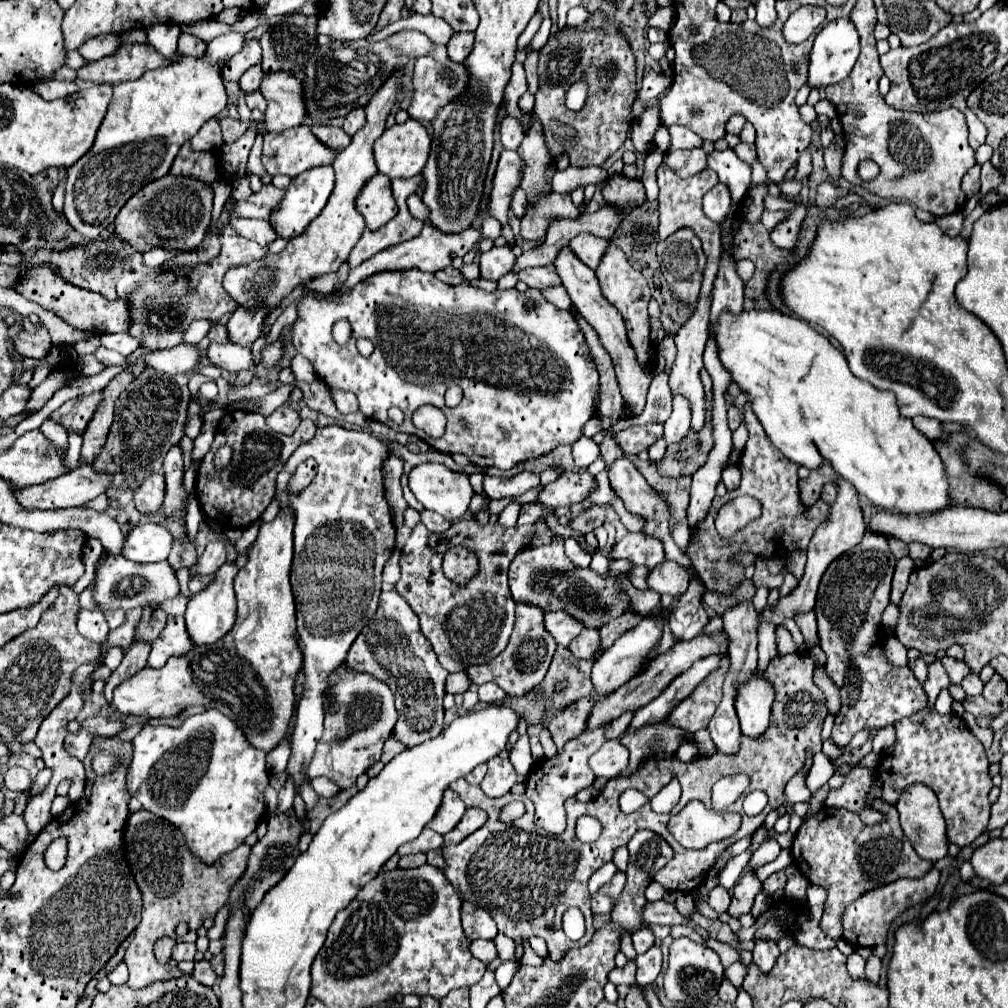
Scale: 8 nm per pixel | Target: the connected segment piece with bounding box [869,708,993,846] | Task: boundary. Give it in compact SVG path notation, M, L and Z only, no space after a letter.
M919 710L911 718L895 724L897 740L880 754L875 781L869 798L895 805L901 793L915 782L931 786L939 798L941 812L947 820L949 842L959 846L971 844L989 824L991 802L987 798L993 788L989 776L989 760L983 744L969 732L967 722L957 714L939 716L935 710Z

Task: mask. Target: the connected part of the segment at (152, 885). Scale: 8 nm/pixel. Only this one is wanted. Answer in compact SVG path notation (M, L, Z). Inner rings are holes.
M137 810L129 814L123 830L123 848L127 852L129 870L133 872L137 886L143 894L143 914L141 922L135 928L135 936L125 952L125 962L129 968L129 988L145 988L151 982L157 980L169 980L173 976L179 976L175 970L171 970L167 964L159 964L153 958L153 944L161 936L169 936L173 940L197 940L197 928L203 926L203 920L215 918L221 906L229 902L229 892L233 890L233 884L243 876L249 860L251 846L241 844L233 852L221 856L215 864L207 866L201 860L197 860L191 852L187 852L183 834L171 826L169 822L157 818L151 812ZM179 922L189 924L189 932L179 938L175 934L175 928Z

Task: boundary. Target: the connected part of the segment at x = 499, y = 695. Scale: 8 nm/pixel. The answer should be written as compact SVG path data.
M487 682L483 686L479 686L479 700L481 702L501 702L505 698L505 692L493 684L493 682Z

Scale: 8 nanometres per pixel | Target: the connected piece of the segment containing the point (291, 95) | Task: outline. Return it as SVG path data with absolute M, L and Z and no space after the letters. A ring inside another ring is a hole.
M287 72L265 74L261 82L261 92L267 100L265 110L265 130L283 132L287 128L297 128L309 116L305 112L305 94L301 92L301 80L289 76Z

